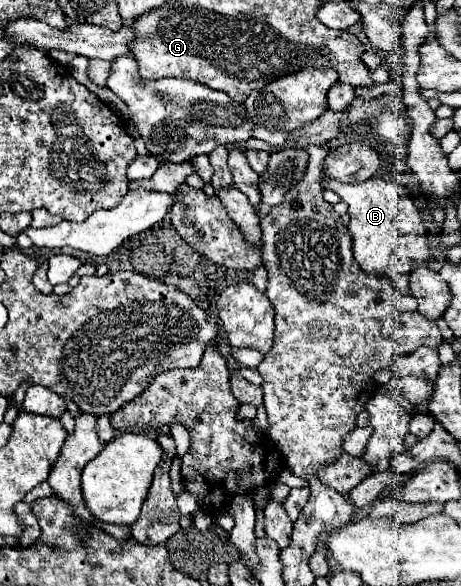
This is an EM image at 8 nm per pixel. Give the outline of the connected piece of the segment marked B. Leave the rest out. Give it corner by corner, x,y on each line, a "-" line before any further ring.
372,177
358,185
330,180
322,183
322,187
336,191
340,199
348,205
348,229
354,239
352,251
354,259
364,271
396,277
400,273
408,273
414,263
424,263
426,259
430,259
426,227
420,217
420,209
416,207
406,187
382,177

